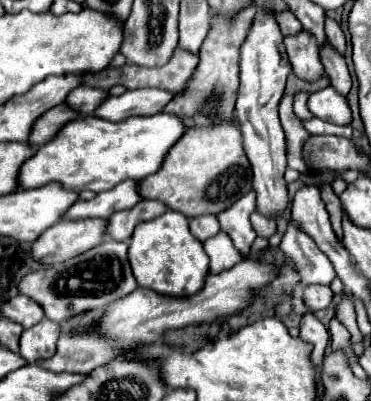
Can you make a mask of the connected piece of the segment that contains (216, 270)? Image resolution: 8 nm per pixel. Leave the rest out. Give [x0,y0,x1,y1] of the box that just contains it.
[204,232,244,274]

